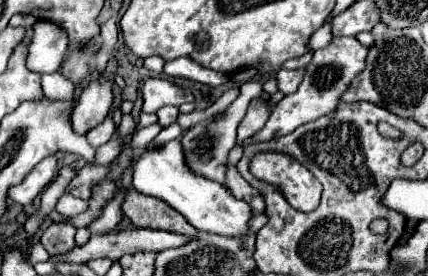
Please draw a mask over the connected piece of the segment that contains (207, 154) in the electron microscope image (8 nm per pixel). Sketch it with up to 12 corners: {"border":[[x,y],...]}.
{"border":[[246,81],[226,111],[190,127],[186,165],[224,183],[236,129],[260,81]]}

